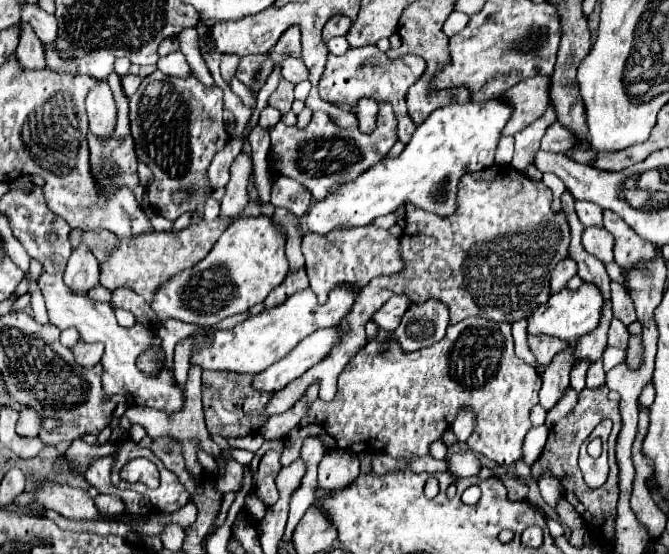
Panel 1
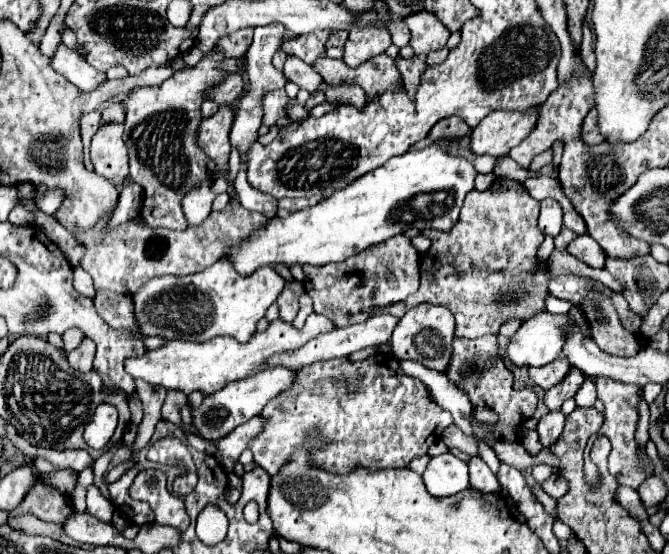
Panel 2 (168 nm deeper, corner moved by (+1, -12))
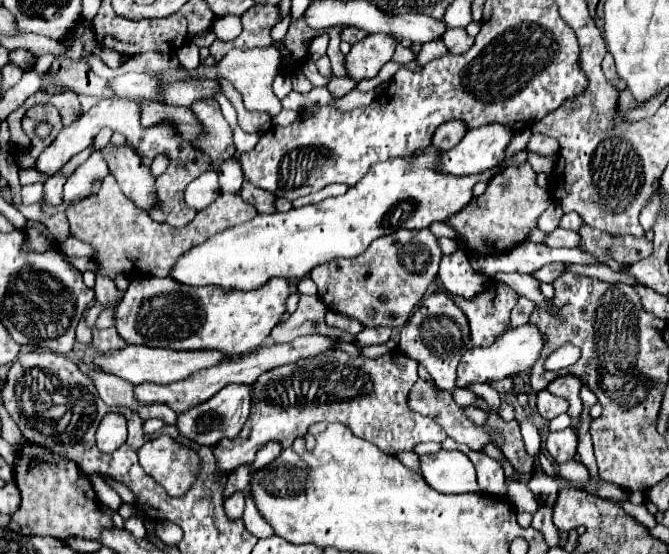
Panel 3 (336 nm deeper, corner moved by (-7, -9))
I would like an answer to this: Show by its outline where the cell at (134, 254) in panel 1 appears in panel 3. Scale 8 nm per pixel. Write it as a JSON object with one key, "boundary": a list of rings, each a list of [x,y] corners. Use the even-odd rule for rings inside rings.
{"boundary":[[[110,175],[102,181],[102,187],[98,193],[66,209],[72,237],[94,247],[96,275],[104,275],[110,279],[116,279],[116,275],[124,275],[128,279],[138,279],[144,275],[168,277],[168,269],[172,269],[180,253],[204,243],[204,239],[228,227],[246,223],[256,215],[258,215],[256,209],[244,203],[240,195],[222,193],[210,207],[198,211],[196,219],[190,225],[186,225],[184,229],[176,229],[176,227],[152,221],[144,209],[138,209],[132,201],[128,201],[128,197],[124,197],[116,179]]]}

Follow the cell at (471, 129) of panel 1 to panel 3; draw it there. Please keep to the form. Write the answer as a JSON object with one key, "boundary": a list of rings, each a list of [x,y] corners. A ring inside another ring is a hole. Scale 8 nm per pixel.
{"boundary":[[[434,145],[428,149],[420,149],[420,153],[412,153],[410,157],[390,159],[384,163],[372,165],[372,169],[364,175],[360,183],[350,187],[340,197],[324,199],[316,205],[306,205],[300,209],[290,209],[286,213],[266,213],[256,215],[252,221],[230,227],[222,233],[216,233],[202,245],[186,251],[174,265],[170,277],[184,285],[218,285],[222,289],[258,289],[272,277],[284,277],[288,281],[300,281],[310,273],[312,267],[332,261],[334,257],[356,257],[368,249],[372,241],[384,237],[388,233],[396,233],[400,229],[424,229],[434,221],[446,221],[452,213],[458,213],[472,199],[472,189],[478,181],[490,181],[496,169],[488,169],[484,173],[476,173],[470,177],[452,177],[448,173],[440,173],[440,155]]]}

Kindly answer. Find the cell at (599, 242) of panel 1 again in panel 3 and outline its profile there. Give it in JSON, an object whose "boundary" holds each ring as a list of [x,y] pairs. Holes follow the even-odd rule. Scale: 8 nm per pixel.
{"boundary":[[[556,229],[548,235],[546,245],[550,247],[580,247],[580,233],[568,229]]]}

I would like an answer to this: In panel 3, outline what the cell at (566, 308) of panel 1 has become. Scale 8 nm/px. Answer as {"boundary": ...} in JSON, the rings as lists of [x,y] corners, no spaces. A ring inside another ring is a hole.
{"boundary":[[[526,323],[516,329],[506,329],[492,345],[488,347],[472,347],[464,353],[460,365],[458,365],[458,379],[456,387],[466,387],[470,383],[486,383],[486,381],[498,381],[506,375],[516,375],[528,371],[538,359],[540,353],[546,347],[546,337],[540,333],[540,329],[532,323]]]}

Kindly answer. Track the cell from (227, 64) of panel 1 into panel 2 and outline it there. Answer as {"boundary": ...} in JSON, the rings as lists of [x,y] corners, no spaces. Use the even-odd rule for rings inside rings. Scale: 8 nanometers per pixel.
{"boundary":[[[220,106],[216,116],[202,120],[198,126],[198,146],[214,160],[220,172],[222,170],[226,172],[226,180],[230,180],[228,176],[228,156],[230,156],[228,136],[230,136],[232,120],[234,120],[234,114],[228,112],[228,106]]]}

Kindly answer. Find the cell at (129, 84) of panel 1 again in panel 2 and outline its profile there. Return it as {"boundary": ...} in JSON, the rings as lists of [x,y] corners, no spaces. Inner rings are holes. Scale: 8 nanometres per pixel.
{"boundary":[[[110,102],[104,110],[102,110],[102,118],[98,126],[110,124],[110,122],[122,122],[124,120],[124,106],[120,102]]]}

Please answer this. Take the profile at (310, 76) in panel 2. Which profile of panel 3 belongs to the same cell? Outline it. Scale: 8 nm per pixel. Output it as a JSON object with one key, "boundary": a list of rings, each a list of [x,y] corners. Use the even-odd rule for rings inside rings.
{"boundary":[[[330,77],[328,83],[326,83],[326,89],[330,91],[332,97],[342,97],[346,95],[348,91],[352,91],[356,85],[356,81],[352,79],[340,79],[340,77]]]}

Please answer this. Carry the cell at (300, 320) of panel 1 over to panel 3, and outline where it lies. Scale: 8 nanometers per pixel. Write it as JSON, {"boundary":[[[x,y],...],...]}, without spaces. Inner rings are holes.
{"boundary":[[[128,345],[122,351],[114,351],[114,353],[106,353],[106,355],[98,355],[94,359],[94,363],[104,369],[106,373],[118,375],[134,385],[140,383],[176,383],[182,381],[184,377],[192,377],[192,373],[200,371],[200,369],[208,369],[212,365],[218,365],[222,361],[228,361],[232,357],[220,357],[220,353],[212,353],[210,351],[174,351],[174,349],[152,349],[152,347],[138,347],[138,345]]]}

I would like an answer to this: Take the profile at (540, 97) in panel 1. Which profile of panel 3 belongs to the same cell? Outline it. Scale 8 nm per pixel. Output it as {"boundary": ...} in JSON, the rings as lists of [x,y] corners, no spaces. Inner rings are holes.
{"boundary":[[[484,125],[470,129],[466,137],[442,157],[440,169],[450,175],[470,175],[498,167],[506,157],[506,149],[514,131],[508,125]]]}

